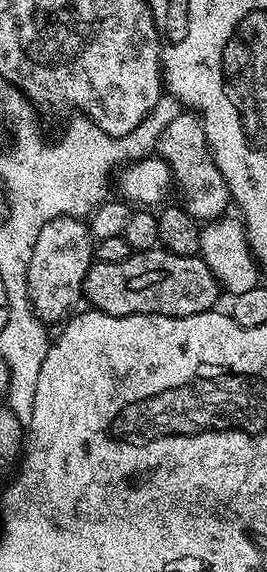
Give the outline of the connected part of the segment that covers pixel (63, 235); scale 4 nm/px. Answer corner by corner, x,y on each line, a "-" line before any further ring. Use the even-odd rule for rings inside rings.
73,215
48,221
48,225
40,229
40,237
36,237
32,257
26,266
26,284
34,311
43,323
61,324
79,306
78,299
80,303
83,298
84,277
91,263
95,262
94,244
89,226

